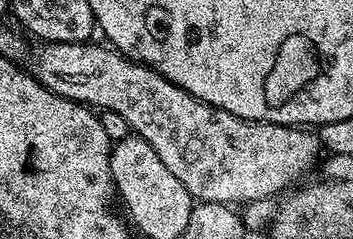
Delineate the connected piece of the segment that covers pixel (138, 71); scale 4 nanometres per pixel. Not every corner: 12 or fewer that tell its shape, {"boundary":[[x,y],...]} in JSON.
{"boundary":[[96,42],[45,43],[49,91],[114,111],[194,200],[268,200],[320,138],[240,119]]}

